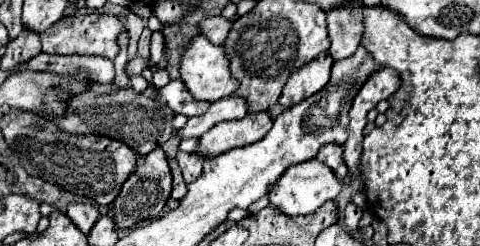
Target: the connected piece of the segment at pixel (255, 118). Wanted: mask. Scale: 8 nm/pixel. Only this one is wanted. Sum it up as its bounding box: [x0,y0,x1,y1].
[197,111,273,157]

